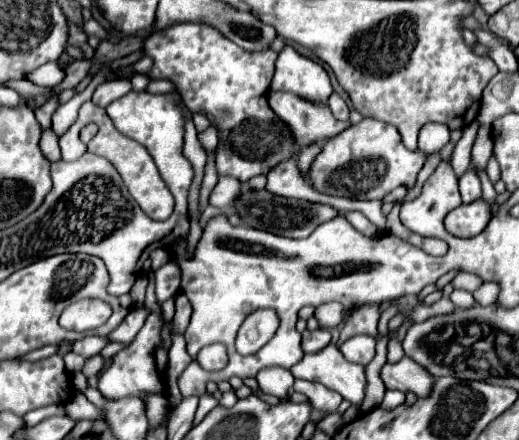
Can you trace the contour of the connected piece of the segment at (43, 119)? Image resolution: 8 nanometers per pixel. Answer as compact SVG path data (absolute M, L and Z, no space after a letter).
M52 98L48 104L44 104L40 110L36 110L36 120L38 120L38 124L40 124L40 128L42 128L42 130L52 128L50 118L52 118L52 112L54 112L56 108L58 108L58 100L56 100L56 98Z

